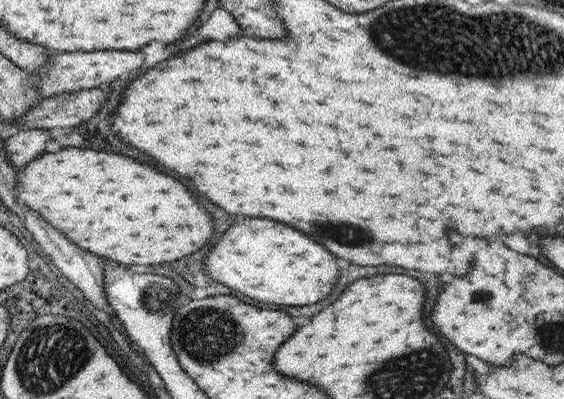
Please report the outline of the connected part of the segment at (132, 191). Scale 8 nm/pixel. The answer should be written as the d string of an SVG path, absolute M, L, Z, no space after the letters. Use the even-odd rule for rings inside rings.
M69 147L59 153L41 155L37 161L23 167L19 177L17 193L27 207L43 215L43 219L63 231L63 235L69 235L79 247L101 257L115 259L123 265L155 265L177 261L203 249L213 237L213 217L205 211L205 207L201 207L201 203L183 183L167 173L155 171L149 165L137 163L131 157Z

